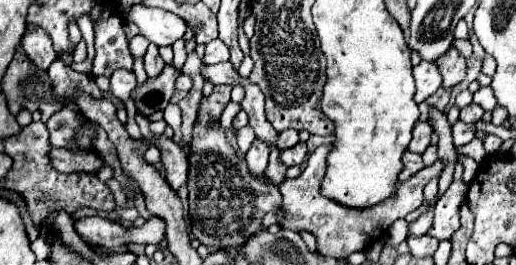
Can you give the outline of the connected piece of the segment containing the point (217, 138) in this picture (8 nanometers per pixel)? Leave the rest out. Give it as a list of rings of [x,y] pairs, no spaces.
[[[218,85],[208,97],[202,97],[192,131],[192,143],[188,147],[188,203],[192,233],[202,245],[210,249],[242,245],[250,235],[264,229],[262,217],[274,207],[280,209],[282,203],[278,187],[256,181],[250,175],[246,161],[238,157],[226,141],[226,133],[220,127],[220,113],[230,101],[230,89],[230,85]]]

